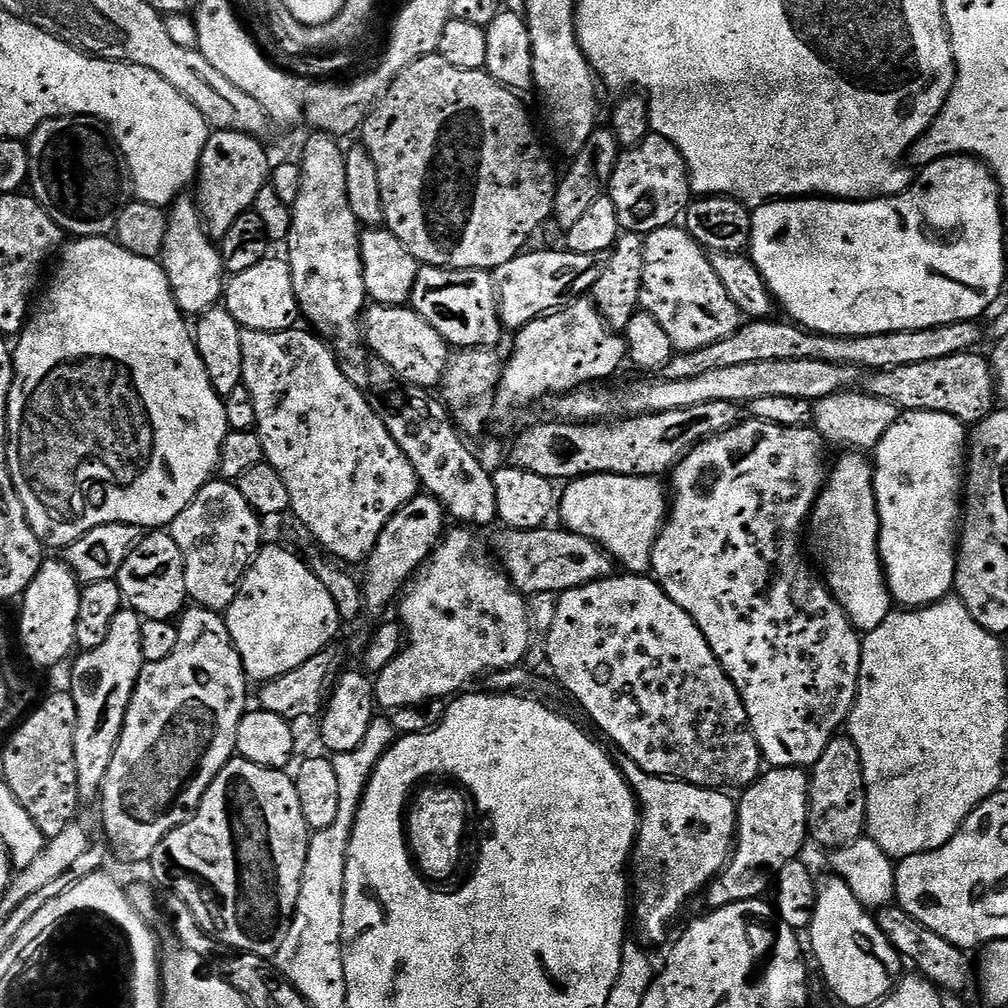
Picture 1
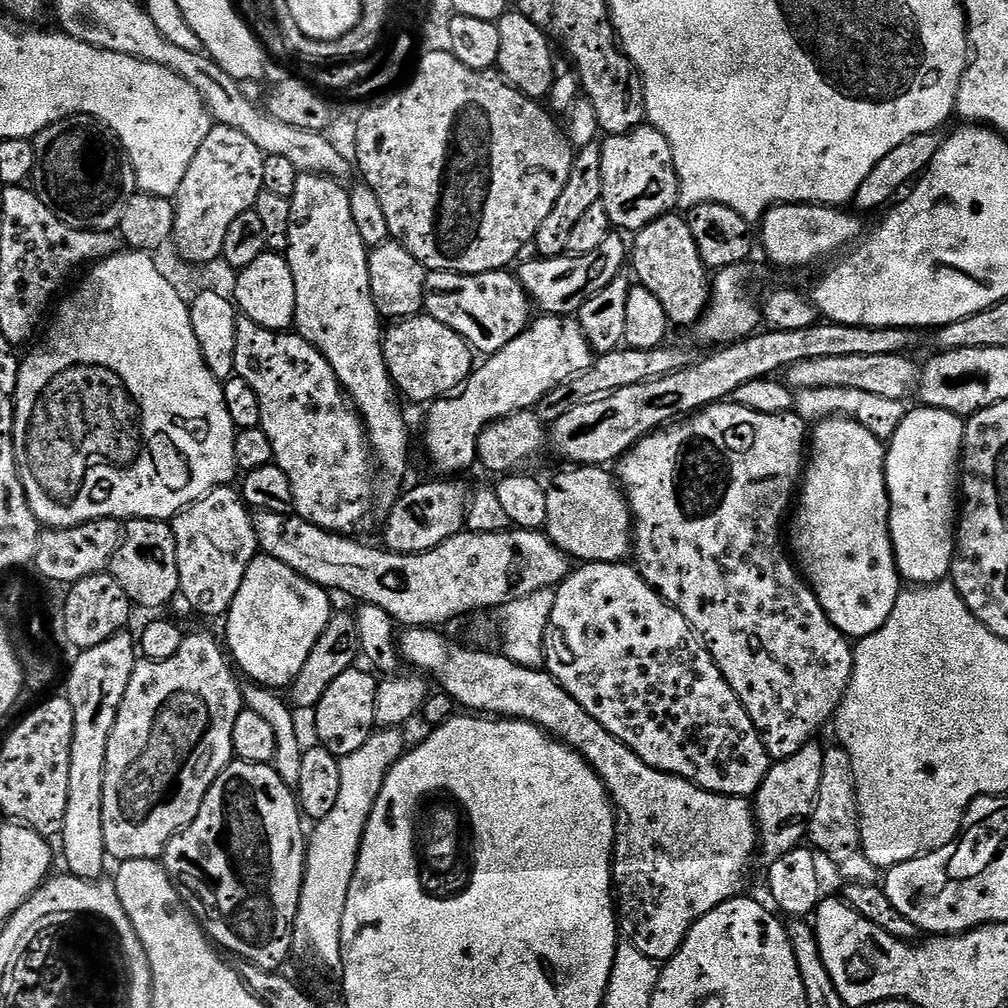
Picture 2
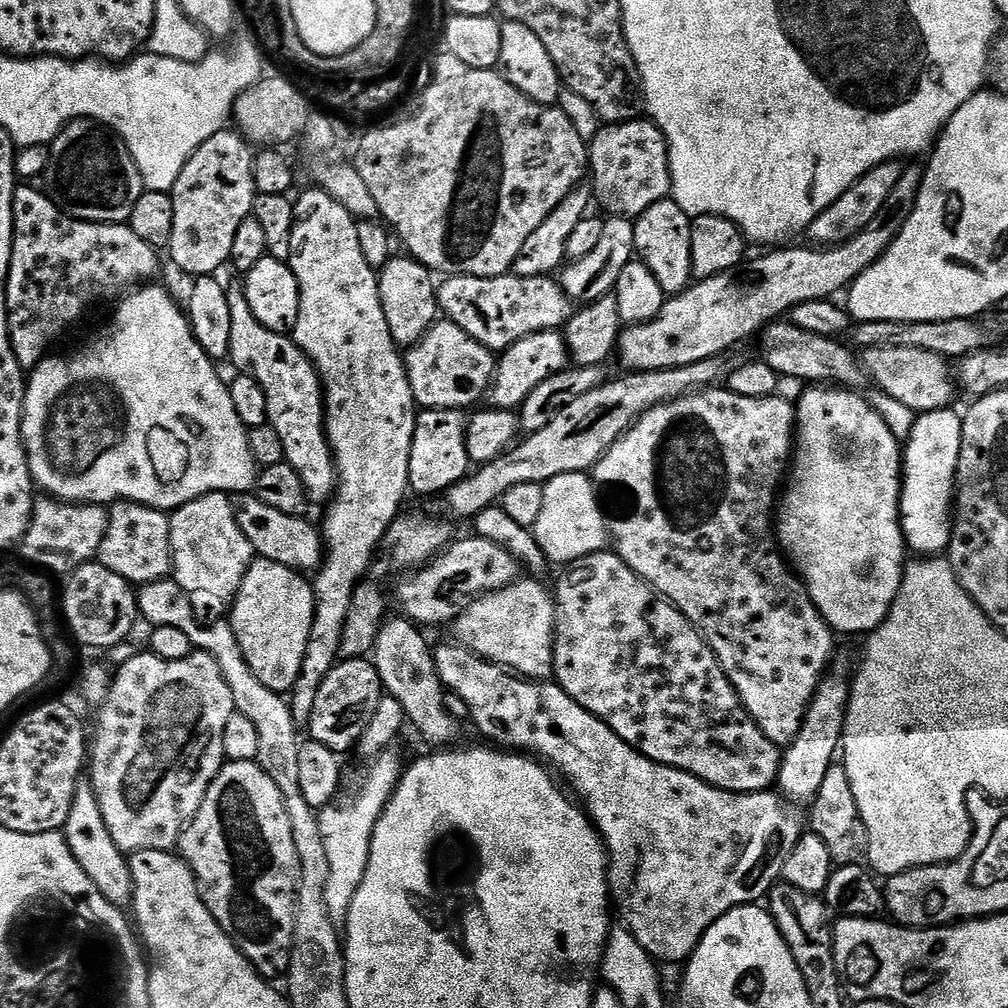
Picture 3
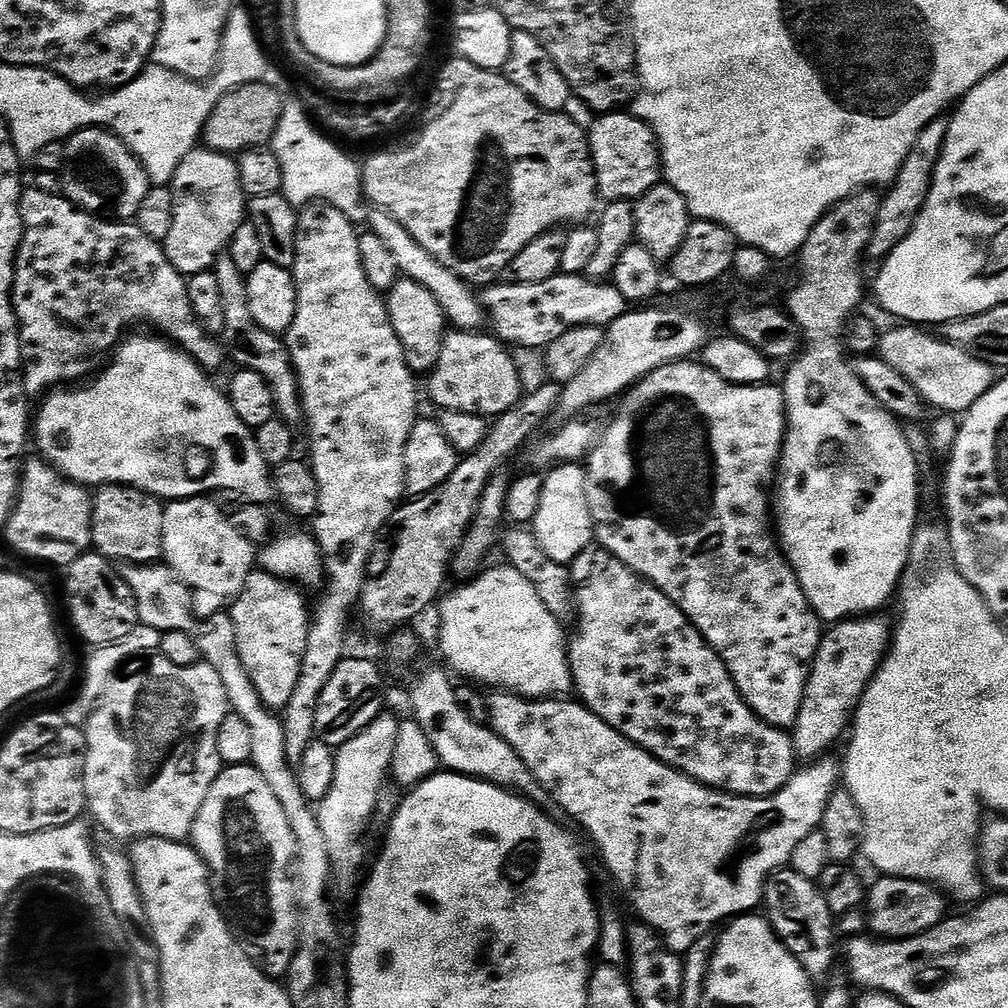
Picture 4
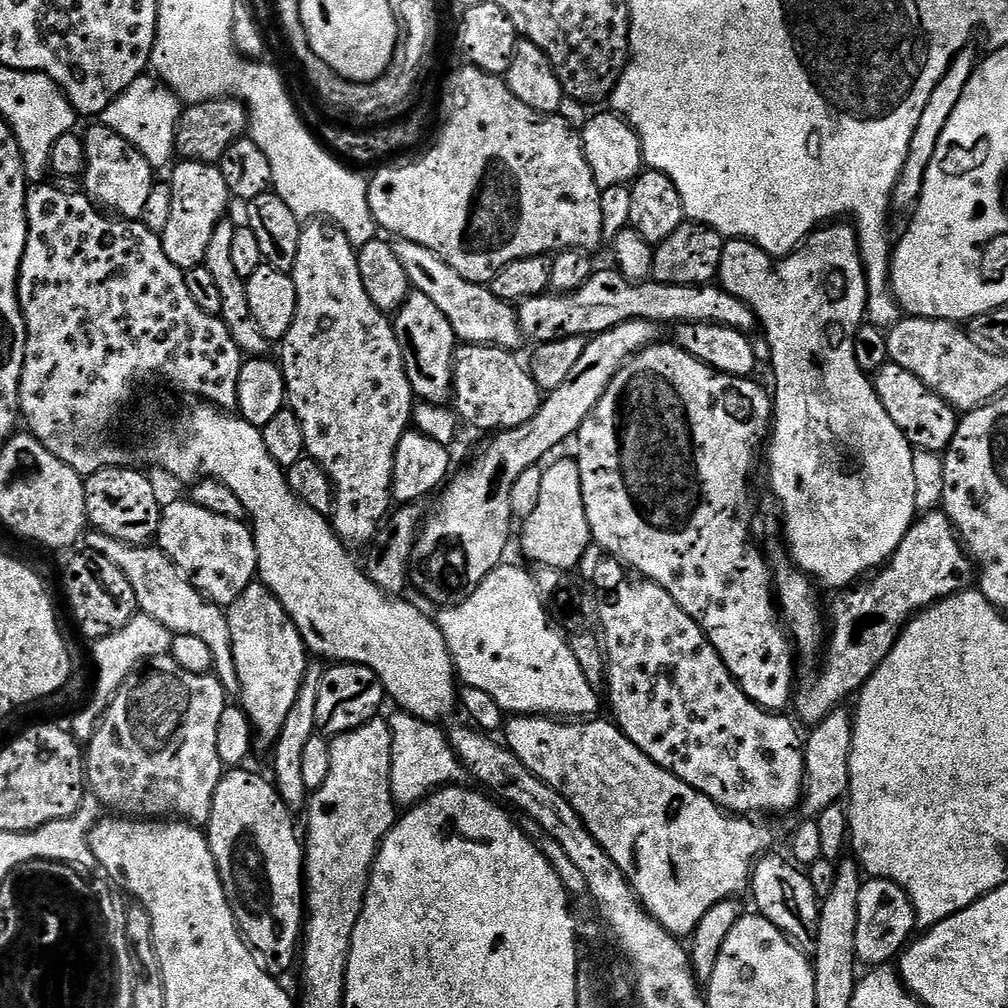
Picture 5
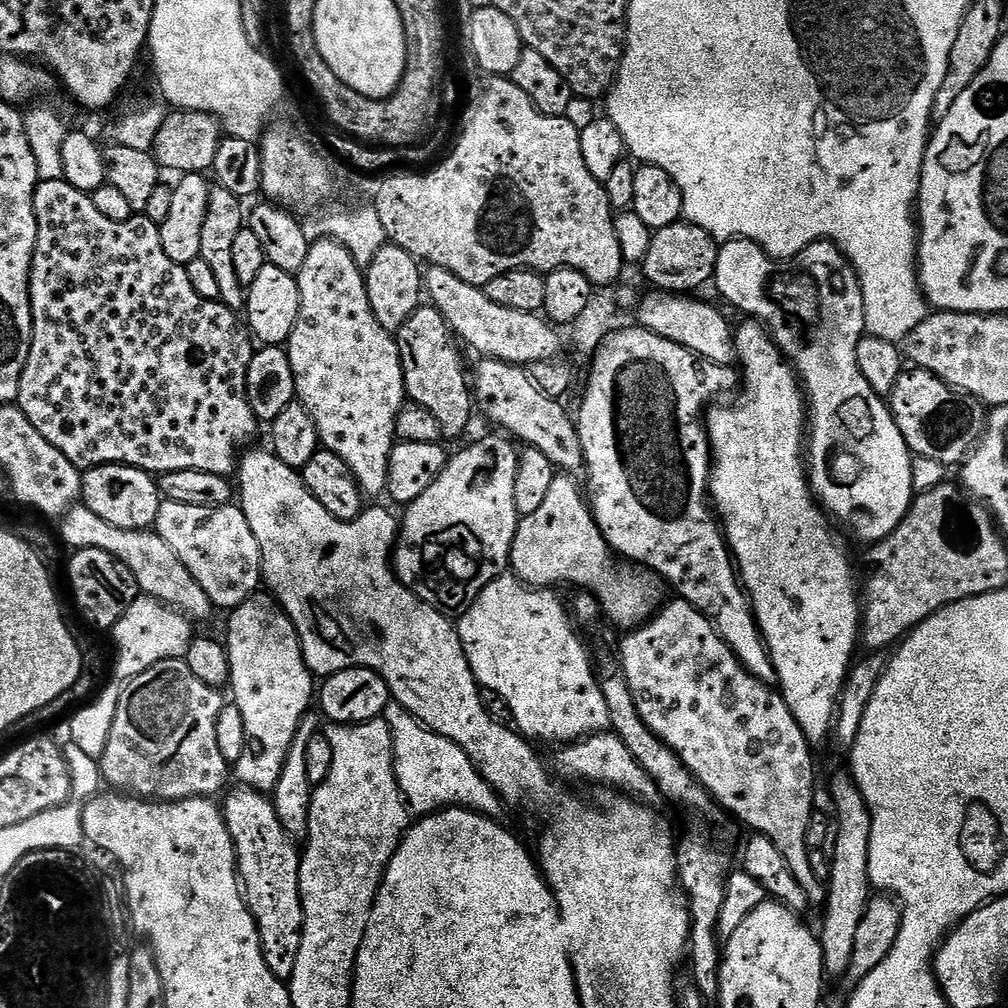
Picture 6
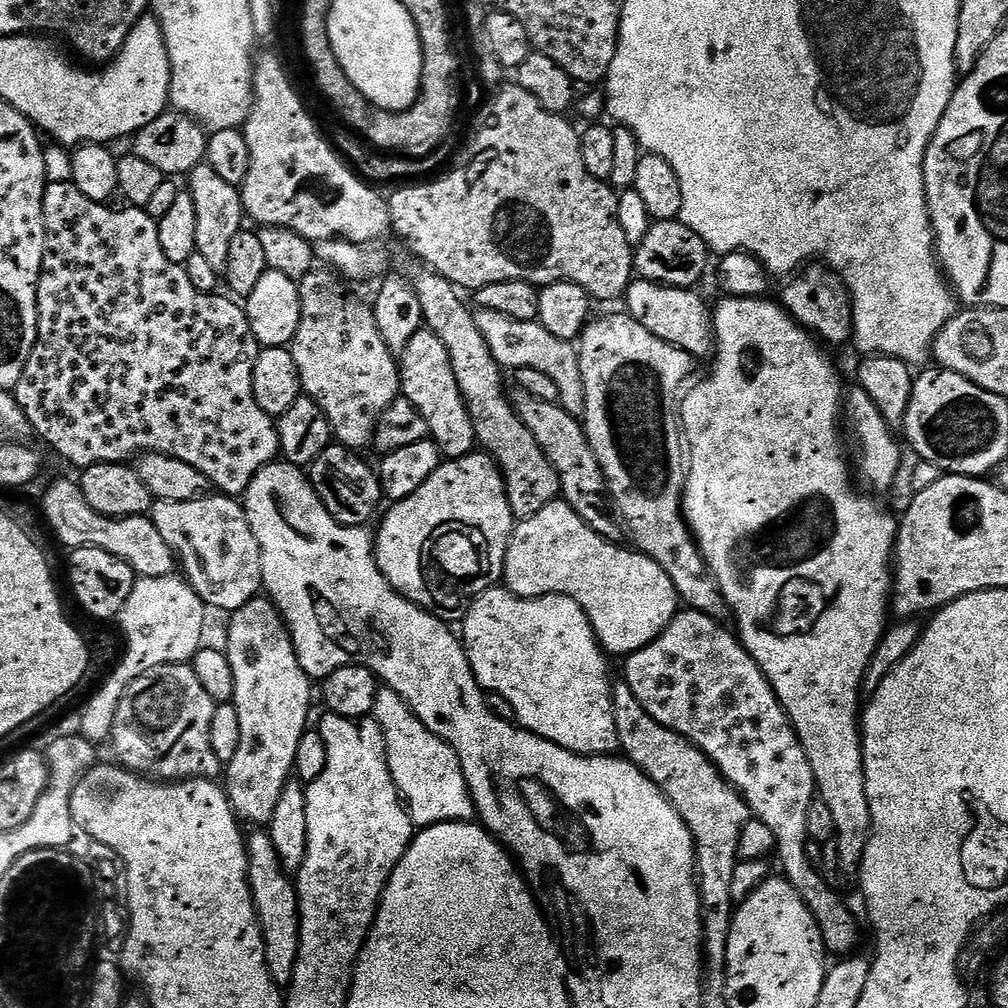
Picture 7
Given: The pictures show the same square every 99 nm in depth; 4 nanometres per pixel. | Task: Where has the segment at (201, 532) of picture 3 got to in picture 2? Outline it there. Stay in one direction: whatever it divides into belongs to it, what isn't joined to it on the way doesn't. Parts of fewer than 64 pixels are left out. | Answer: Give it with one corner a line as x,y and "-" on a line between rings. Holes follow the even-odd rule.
225,486
223,488
215,488
213,492
209,492
207,496
202,497
196,503
185,508
171,521
172,529
174,530
174,538
176,539
176,549
178,550
178,578
180,579
181,597
185,596
188,599
188,604
196,612
201,612
204,616
220,616
223,617
228,609
232,607
234,602
234,594
238,594
238,586
242,586
242,578
246,578
246,570
250,566
250,562
258,555
258,545
256,535
254,534
254,526
252,525
253,513
250,511
247,504
244,503
244,497
239,491
235,492
235,487

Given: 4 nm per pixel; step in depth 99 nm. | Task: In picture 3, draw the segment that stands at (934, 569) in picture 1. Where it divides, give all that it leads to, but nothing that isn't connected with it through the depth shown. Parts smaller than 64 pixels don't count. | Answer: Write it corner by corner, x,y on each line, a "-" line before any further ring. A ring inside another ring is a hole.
955,407
939,408
933,412
921,412
915,417
913,429
902,448
902,483
900,485
900,528
904,532
904,542
909,549
916,551
920,558
936,558
947,553
948,543
952,541
952,522
954,519
954,493
956,490
956,471
958,470
958,454
962,450
962,426
964,425
961,413
955,412

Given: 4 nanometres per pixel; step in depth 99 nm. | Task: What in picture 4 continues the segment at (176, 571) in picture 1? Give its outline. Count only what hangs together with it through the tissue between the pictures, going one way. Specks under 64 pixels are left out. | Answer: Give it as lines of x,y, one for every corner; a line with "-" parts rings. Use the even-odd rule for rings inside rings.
105,484
95,489
92,498
92,548
113,562
124,564
154,564
163,557
162,518
165,505
160,497
152,496
129,484

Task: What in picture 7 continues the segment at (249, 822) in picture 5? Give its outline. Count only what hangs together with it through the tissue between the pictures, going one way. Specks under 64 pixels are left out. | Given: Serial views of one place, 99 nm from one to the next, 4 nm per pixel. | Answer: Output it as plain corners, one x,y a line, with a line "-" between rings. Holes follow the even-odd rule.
256,830
246,840
248,850
248,885
252,891
252,901
256,907
256,917
260,919
260,933
264,939
266,966
277,986
287,986
292,982
294,966
298,962
300,949
300,898
296,894
293,877
280,864
274,842
270,842
267,831

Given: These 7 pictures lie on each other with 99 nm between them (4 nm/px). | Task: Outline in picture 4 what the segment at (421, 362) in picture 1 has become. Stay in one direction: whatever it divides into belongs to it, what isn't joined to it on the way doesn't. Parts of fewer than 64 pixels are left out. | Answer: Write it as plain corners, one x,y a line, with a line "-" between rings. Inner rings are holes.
452,330
445,335
438,358
426,376
428,396
437,404
437,409
462,410
466,414
495,418
513,408
525,395
526,387
520,381
520,368
515,358
508,353
511,351
495,335
483,336
482,333
480,330

